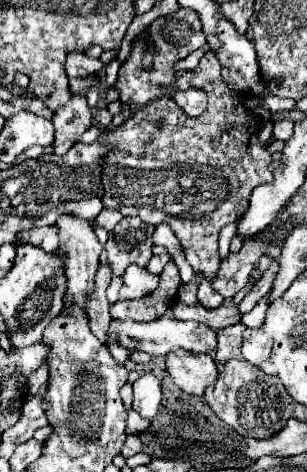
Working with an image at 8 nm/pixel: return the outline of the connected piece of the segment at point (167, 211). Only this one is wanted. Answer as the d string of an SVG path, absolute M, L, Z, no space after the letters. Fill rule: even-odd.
M204 53L204 57L200 59L200 63L196 65L196 69L192 69L192 71L182 71L182 73L178 75L178 79L176 79L176 87L196 87L196 89L206 91L206 93L208 93L208 107L206 107L206 111L204 111L200 117L188 117L186 113L182 113L182 111L178 109L178 105L176 105L170 97L160 97L160 99L156 99L156 101L150 101L150 105L144 105L144 107L140 107L138 111L134 111L134 115L128 117L124 125L120 125L120 127L116 127L116 129L102 129L102 133L100 133L100 137L98 137L98 143L100 143L100 145L108 145L108 153L106 153L104 159L102 159L102 175L100 175L100 177L102 177L104 191L106 191L104 197L102 197L102 201L104 201L104 207L108 207L108 209L120 209L122 215L138 215L138 217L142 217L142 221L146 221L146 223L150 223L150 225L158 225L158 223L166 221L166 223L172 227L172 231L176 233L178 241L184 245L184 249L186 249L186 259L188 259L188 263L192 265L194 273L200 273L200 275L204 275L204 277L208 277L208 279L212 281L212 279L216 277L218 265L220 265L218 233L220 233L220 229L222 229L226 223L236 221L236 219L246 211L246 205L250 205L250 193L252 193L252 189L254 189L256 185L262 185L262 183L272 181L272 171L268 169L268 165L270 165L270 161L272 161L272 155L270 155L268 149L266 149L264 145L260 145L260 141L258 141L258 131L260 131L262 123L246 113L244 105L240 103L240 101L246 99L246 97L234 93L234 91L222 81L222 77L220 77L220 65L218 65L218 59L214 59L214 53ZM180 157L186 157L186 161L180 163Z

